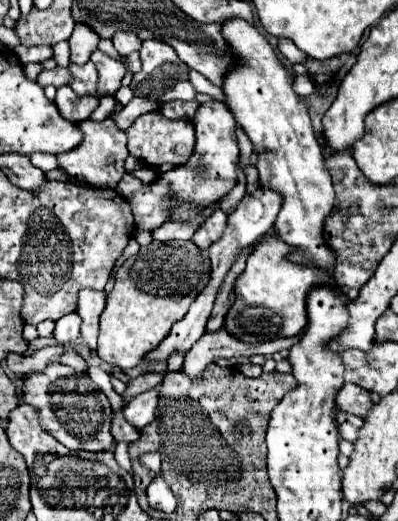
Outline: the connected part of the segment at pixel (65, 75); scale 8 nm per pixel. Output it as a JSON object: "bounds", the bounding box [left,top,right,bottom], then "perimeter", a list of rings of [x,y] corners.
{"bounds":[38,67,72,87],"perimeter":[[[56,67],[56,69],[52,69],[52,71],[42,71],[40,75],[38,75],[38,85],[42,85],[42,87],[46,87],[46,85],[54,85],[54,87],[60,87],[60,85],[70,85],[70,79],[72,79],[72,75],[68,73],[68,69],[62,69],[62,67]]]}

